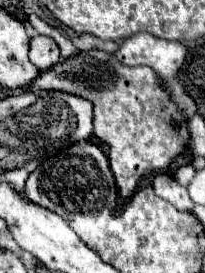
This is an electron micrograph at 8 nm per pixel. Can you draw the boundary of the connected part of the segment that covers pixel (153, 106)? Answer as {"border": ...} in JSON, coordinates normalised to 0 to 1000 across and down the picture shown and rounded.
{"border":[[[395,187],[376,209],[327,216],[307,231],[278,231],[259,253],[200,267],[141,326],[112,333],[171,333],[171,326],[278,326],[327,333],[415,363],[444,363],[463,385],[463,502],[532,531],[522,575],[541,590],[541,626],[561,641],[561,670],[580,685],[580,729],[620,736],[688,656],[707,626],[776,626],[815,619],[824,597],[893,560],[893,546],[922,524],[922,473],[912,436],[893,414],[873,414],[863,385],[824,363],[805,326],[785,319],[776,282],[727,245],[600,245],[541,194],[522,187]]]}

